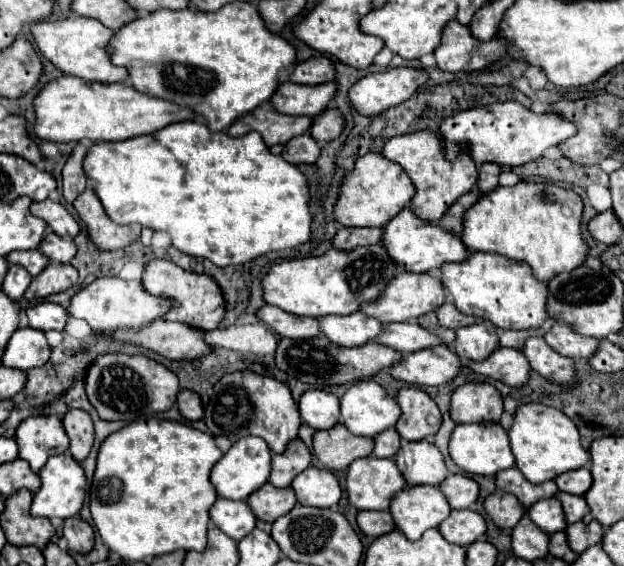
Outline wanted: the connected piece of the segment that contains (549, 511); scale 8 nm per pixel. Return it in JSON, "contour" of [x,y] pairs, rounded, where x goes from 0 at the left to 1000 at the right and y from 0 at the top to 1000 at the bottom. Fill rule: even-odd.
{"contour":[[[872,880],[872,883],[862,883],[859,890],[853,890],[846,898],[846,912],[853,915],[853,922],[869,933],[875,943],[888,943],[888,940],[897,940],[904,936],[910,926],[907,926],[907,915],[904,915],[904,901],[901,901],[901,890],[894,887],[894,880]]]}

